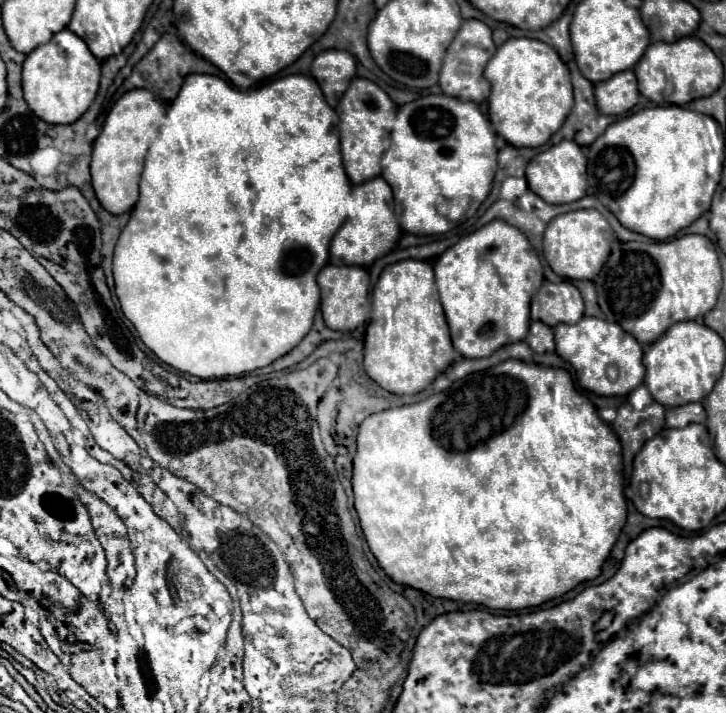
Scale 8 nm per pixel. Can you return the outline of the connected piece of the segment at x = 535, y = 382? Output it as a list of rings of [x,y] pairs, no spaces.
[[[508,359],[486,371],[472,373],[460,381],[454,381],[450,389],[434,393],[428,399],[386,409],[366,417],[358,429],[358,449],[354,455],[354,507],[358,511],[360,527],[366,543],[386,571],[386,575],[398,583],[432,597],[478,603],[490,609],[526,609],[538,607],[546,601],[566,595],[584,581],[592,581],[600,575],[602,563],[608,559],[624,523],[626,523],[626,499],[624,499],[624,477],[622,477],[622,445],[608,423],[598,417],[592,401],[582,395],[566,369],[544,367],[536,363],[524,363]]]

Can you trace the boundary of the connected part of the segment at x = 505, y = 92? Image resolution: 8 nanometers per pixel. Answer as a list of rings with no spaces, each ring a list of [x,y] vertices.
[[[528,37],[508,39],[496,51],[496,55],[488,61],[484,77],[492,83],[490,109],[488,109],[488,117],[492,121],[492,127],[500,137],[504,137],[510,145],[516,145],[516,147],[544,145],[550,139],[550,135],[560,129],[560,125],[564,123],[566,115],[570,113],[570,109],[574,105],[568,67],[562,63],[558,53],[550,45],[546,45],[538,39],[528,39]]]

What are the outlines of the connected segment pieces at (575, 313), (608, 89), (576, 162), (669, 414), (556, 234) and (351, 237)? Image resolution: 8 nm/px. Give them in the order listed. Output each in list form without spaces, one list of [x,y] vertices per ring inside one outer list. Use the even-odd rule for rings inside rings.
[[[544,281],[540,291],[531,302],[531,320],[542,321],[550,327],[558,323],[576,323],[584,315],[584,301],[580,291],[568,283],[550,283]]]
[[[634,71],[616,73],[608,81],[596,83],[596,105],[604,115],[622,115],[638,103],[638,83]]]
[[[560,141],[558,145],[538,153],[526,169],[528,187],[548,203],[572,203],[586,195],[586,157],[574,141]]]
[[[688,403],[682,407],[668,407],[666,409],[666,425],[668,427],[684,427],[688,423],[704,423],[706,411],[702,403]]]
[[[578,209],[554,217],[544,233],[544,257],[552,271],[564,279],[592,279],[610,254],[612,229],[596,209]]]
[[[374,177],[352,187],[352,197],[356,203],[356,217],[348,219],[330,243],[330,255],[340,259],[344,265],[368,267],[382,255],[386,255],[400,239],[400,223],[394,215],[394,197],[390,185],[382,177]]]

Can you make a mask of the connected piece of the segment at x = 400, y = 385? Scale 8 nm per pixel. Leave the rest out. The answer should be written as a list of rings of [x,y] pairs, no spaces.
[[[404,259],[384,267],[374,291],[371,292],[371,301],[372,313],[364,337],[365,372],[382,389],[396,395],[416,395],[424,391],[454,361],[454,347],[436,291],[432,265],[418,259]]]

